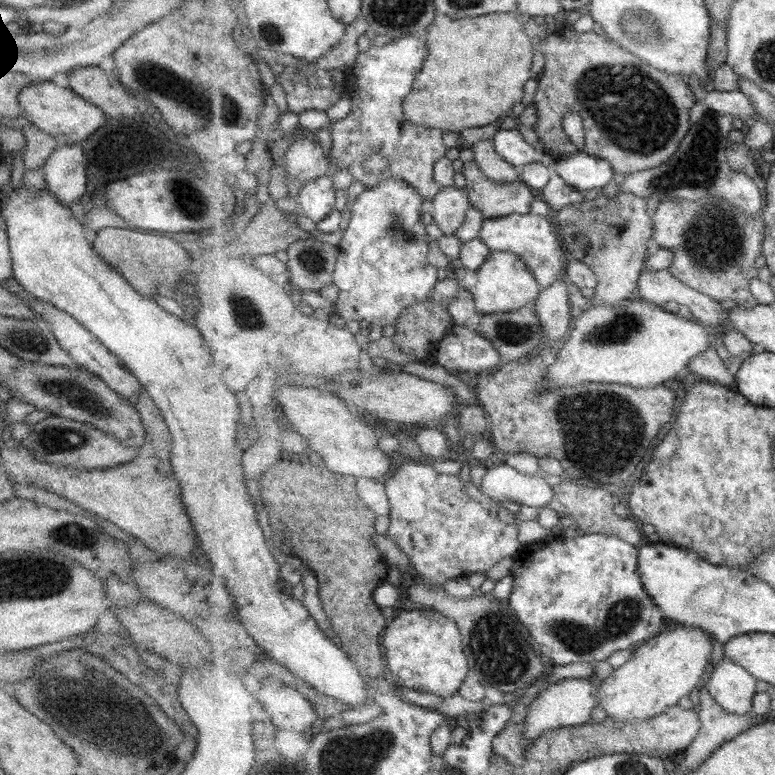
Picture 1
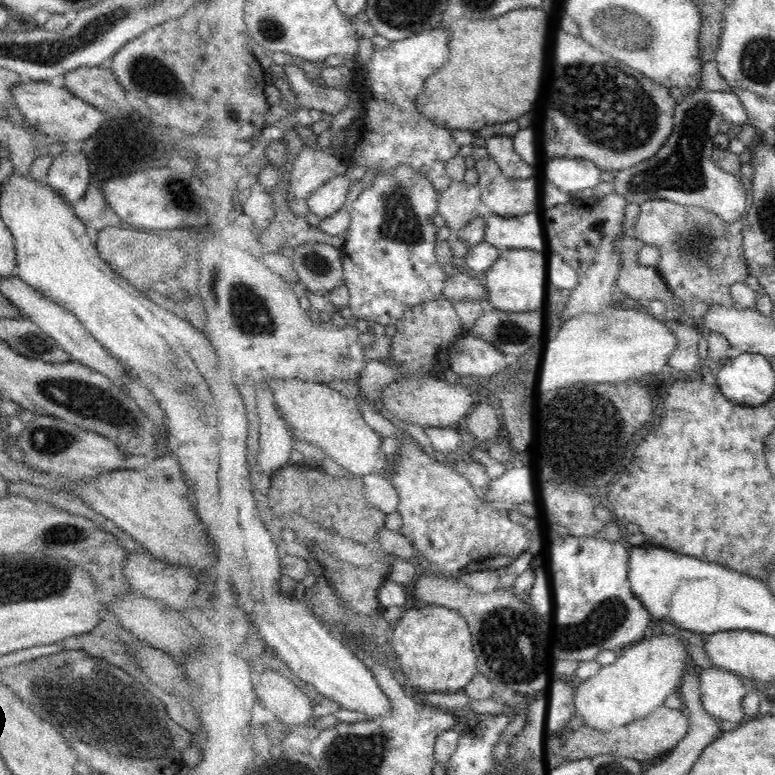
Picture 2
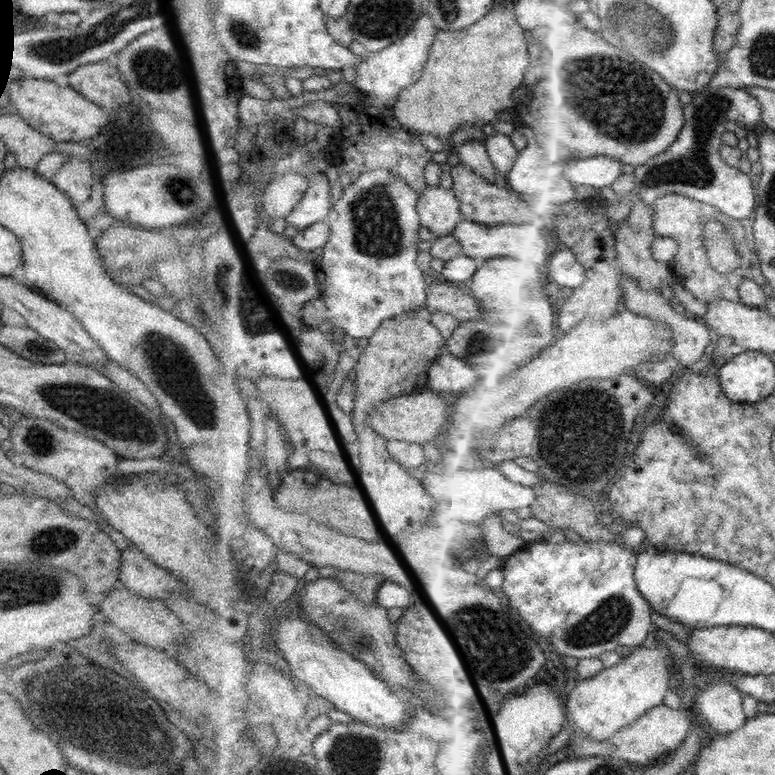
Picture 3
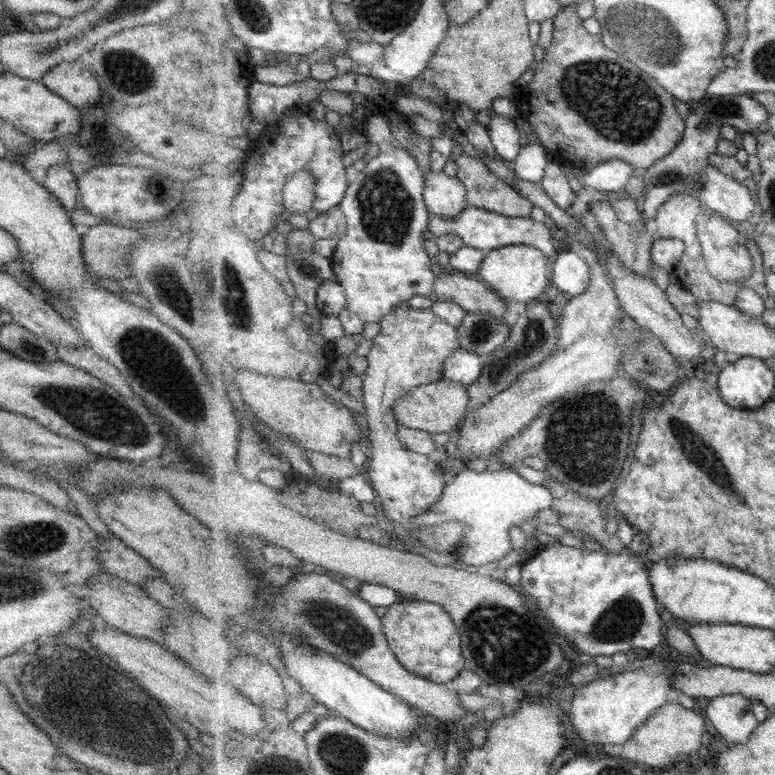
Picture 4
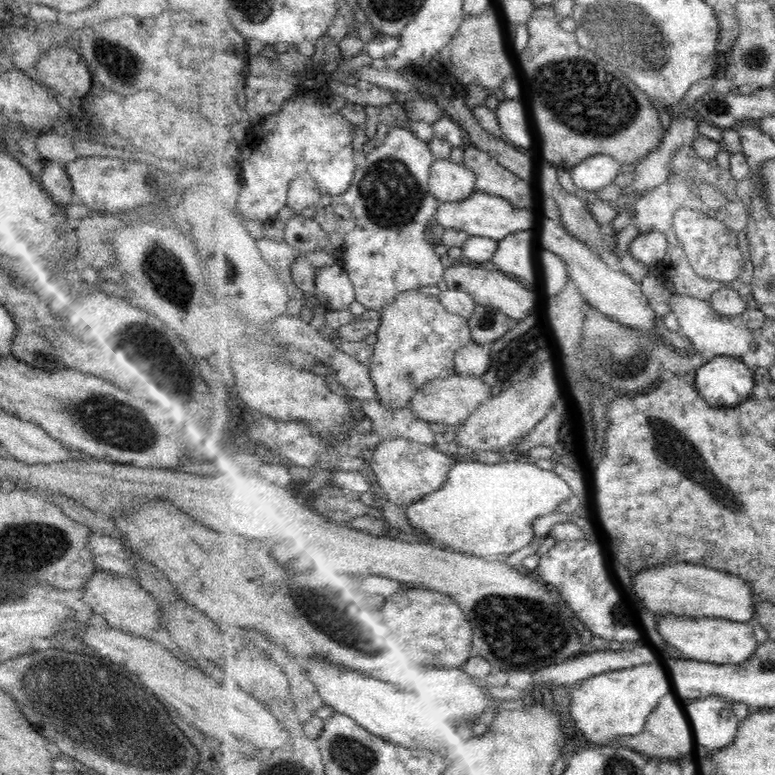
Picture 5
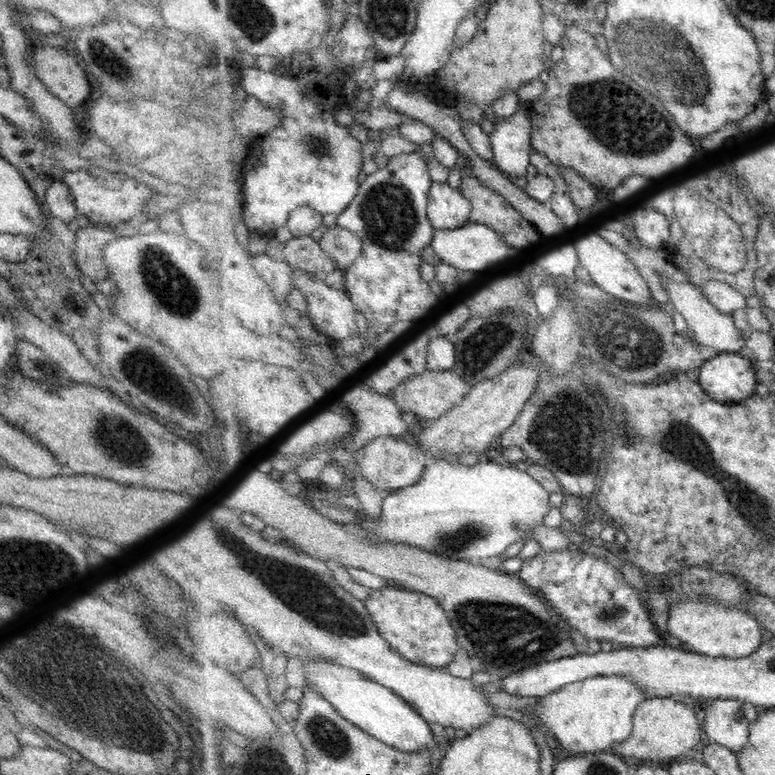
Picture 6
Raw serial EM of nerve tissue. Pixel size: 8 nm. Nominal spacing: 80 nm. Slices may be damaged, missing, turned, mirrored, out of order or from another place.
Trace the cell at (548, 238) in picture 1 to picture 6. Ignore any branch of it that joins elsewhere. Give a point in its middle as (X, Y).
(479, 248)

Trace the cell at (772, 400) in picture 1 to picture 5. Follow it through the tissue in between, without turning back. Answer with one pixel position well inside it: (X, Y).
(725, 382)

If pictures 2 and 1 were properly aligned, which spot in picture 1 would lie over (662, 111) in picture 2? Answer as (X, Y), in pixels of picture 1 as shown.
(677, 111)

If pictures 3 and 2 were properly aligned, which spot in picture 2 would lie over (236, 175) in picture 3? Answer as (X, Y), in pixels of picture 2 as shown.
(261, 161)

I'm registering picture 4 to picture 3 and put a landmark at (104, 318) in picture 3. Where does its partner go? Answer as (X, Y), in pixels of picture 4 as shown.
(95, 316)

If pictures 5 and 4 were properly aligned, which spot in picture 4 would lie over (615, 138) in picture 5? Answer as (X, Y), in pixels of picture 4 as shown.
(637, 140)

